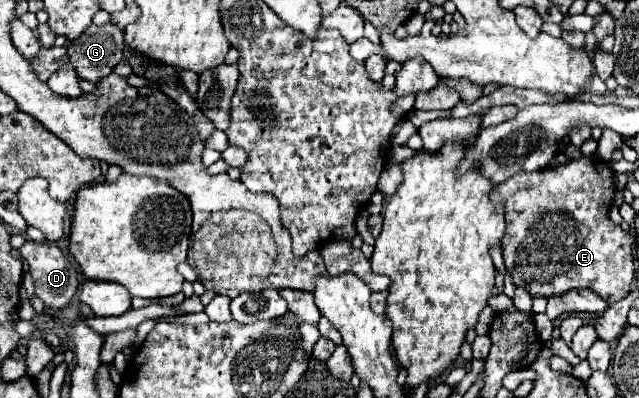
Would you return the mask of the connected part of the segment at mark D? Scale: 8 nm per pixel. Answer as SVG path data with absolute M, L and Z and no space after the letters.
M26 241L20 247L20 253L30 265L30 275L32 275L34 287L36 287L36 297L40 297L44 301L46 309L52 309L52 311L64 309L78 289L78 267L76 267L76 263L68 255L64 255L54 243Z

